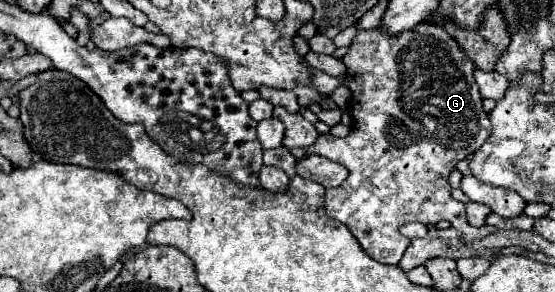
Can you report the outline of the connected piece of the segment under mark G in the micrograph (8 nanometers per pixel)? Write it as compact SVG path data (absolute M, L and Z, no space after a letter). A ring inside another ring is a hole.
M434 21L418 23L414 29L398 35L386 33L384 27L364 29L356 33L350 51L342 57L342 61L346 65L346 83L352 89L354 129L344 139L320 135L316 143L306 149L290 149L296 159L302 159L304 155L322 155L350 171L348 179L338 189L330 189L330 193L324 195L326 215L344 223L358 239L366 255L388 265L398 265L408 247L408 239L398 233L398 227L408 221L424 221L424 225L428 225L446 219L462 233L462 243L472 243L498 231L490 225L472 227L466 221L464 203L454 201L450 195L450 171L460 159L472 155L490 137L492 127L488 113L482 109L482 97L474 81L474 63L462 55L462 49L446 33L446 29ZM418 79L424 81L422 89L418 89Z

